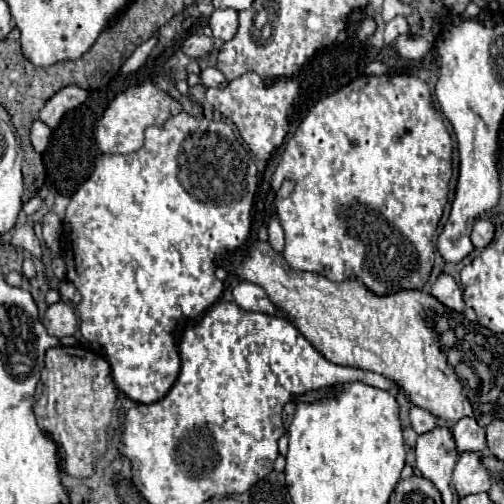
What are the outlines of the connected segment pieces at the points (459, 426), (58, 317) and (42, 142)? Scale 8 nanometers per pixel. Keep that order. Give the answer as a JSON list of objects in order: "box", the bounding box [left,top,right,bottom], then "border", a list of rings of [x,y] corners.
[{"box":[454,418,486,452],"border":[[[462,418],[454,426],[454,440],[458,452],[484,452],[486,450],[486,434],[484,428],[476,424],[474,418]]]},{"box":[44,300,78,338],"border":[[[60,300],[56,304],[52,304],[46,314],[44,314],[44,326],[46,330],[56,336],[56,338],[64,338],[64,336],[72,336],[76,332],[78,320],[76,320],[76,312],[72,308],[70,302]]]},{"box":[30,120,50,152],"border":[[[36,120],[34,124],[32,124],[32,132],[30,132],[30,140],[32,140],[32,146],[34,146],[34,150],[36,152],[44,152],[46,150],[46,146],[48,146],[48,142],[50,142],[50,128],[44,124],[44,122],[40,122],[40,120]]]}]

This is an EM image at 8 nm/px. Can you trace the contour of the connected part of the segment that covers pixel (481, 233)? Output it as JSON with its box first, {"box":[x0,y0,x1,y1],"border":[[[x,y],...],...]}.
{"box":[472,218,494,248],"border":[[[478,218],[474,228],[472,228],[472,244],[474,248],[484,248],[492,242],[494,238],[494,226],[488,218]]]}

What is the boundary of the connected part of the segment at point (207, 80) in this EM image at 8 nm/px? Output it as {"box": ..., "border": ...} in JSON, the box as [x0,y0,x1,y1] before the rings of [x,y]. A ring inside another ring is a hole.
{"box":[200,68,228,88],"border":[[[206,68],[206,70],[202,70],[202,72],[200,72],[200,82],[202,82],[204,86],[212,86],[212,88],[224,88],[224,86],[228,84],[226,78],[222,76],[222,72],[216,70],[216,68]]]}

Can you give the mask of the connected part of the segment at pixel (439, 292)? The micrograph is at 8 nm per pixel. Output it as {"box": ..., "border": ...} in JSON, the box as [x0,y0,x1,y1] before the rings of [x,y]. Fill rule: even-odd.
{"box":[432,274,466,312],"border":[[[440,274],[440,278],[434,282],[432,296],[454,312],[464,312],[466,310],[466,306],[462,302],[462,290],[454,282],[454,278],[448,276],[448,274]]]}

